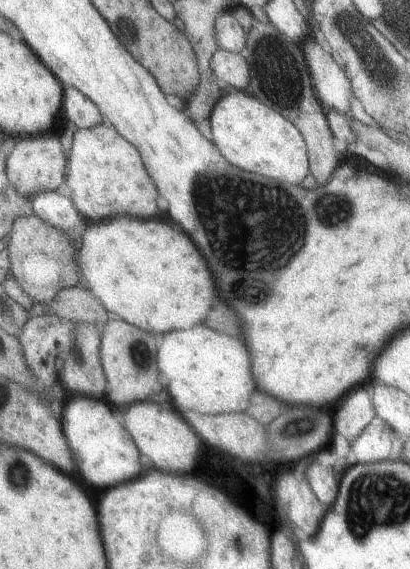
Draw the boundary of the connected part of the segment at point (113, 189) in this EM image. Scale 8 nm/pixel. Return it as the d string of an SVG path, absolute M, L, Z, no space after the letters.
M102 124L90 130L76 130L68 160L68 188L72 190L70 198L86 224L112 220L116 216L132 216L140 220L164 218L164 212L160 212L156 204L158 188L142 164L140 150L120 136L114 126Z

